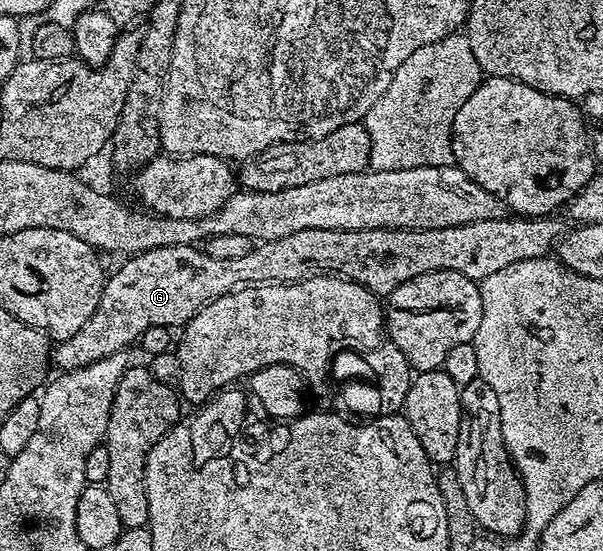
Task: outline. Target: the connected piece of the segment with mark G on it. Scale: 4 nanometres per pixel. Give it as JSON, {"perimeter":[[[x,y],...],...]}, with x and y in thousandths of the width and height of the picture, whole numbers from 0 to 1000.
{"perimeter":[[[824,392],[813,399],[793,399],[786,407],[711,417],[507,414],[501,421],[468,428],[468,436],[426,439],[415,457],[408,457],[408,465],[388,465],[381,472],[350,468],[347,461],[338,459],[337,452],[323,445],[249,450],[234,461],[207,466],[201,474],[206,477],[187,497],[184,492],[177,499],[169,537],[163,544],[163,559],[156,559],[156,574],[149,574],[149,581],[143,581],[143,588],[136,588],[136,595],[123,603],[123,610],[116,610],[116,617],[98,623],[91,630],[90,664],[100,675],[143,668],[143,661],[156,661],[184,642],[211,637],[211,628],[217,621],[221,626],[235,610],[235,603],[242,603],[242,595],[250,592],[303,595],[342,552],[362,544],[362,537],[375,537],[383,526],[396,526],[401,519],[496,512],[512,494],[522,494],[572,505],[580,512],[590,512],[615,534],[642,537],[653,530],[653,523],[660,523],[660,515],[673,515],[673,508],[687,501],[700,501],[706,494],[745,490],[766,494],[766,501],[794,508],[826,494],[826,486],[841,486],[844,479],[859,479],[866,472],[907,468],[939,423],[939,410],[925,403],[925,396],[919,392],[841,394]]]}

